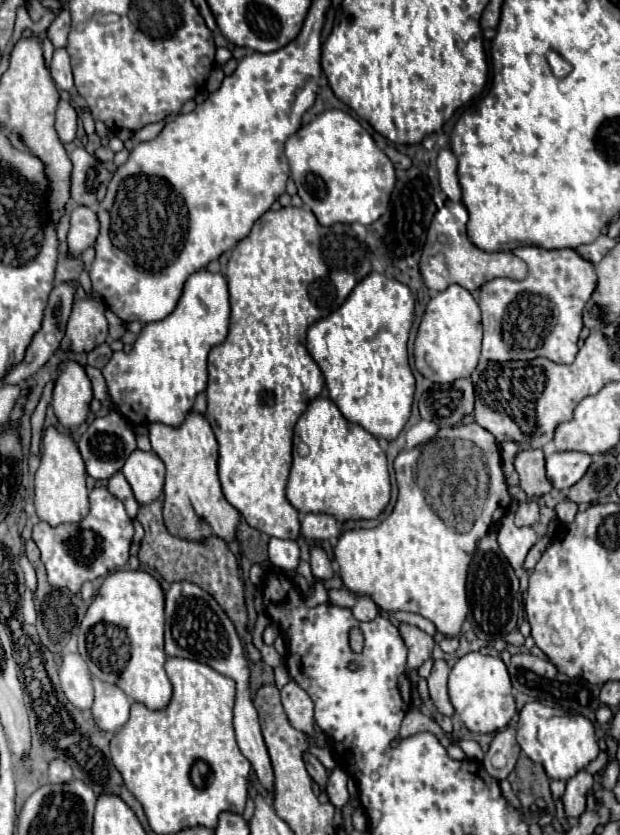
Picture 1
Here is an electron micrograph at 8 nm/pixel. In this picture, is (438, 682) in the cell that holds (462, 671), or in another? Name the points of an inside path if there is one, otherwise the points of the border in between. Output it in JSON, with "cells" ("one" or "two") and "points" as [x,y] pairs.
{"cells":"two","points":[[451,664],[452,670],[450,671],[448,677],[448,693],[450,701],[452,702],[454,708],[455,716]]}

